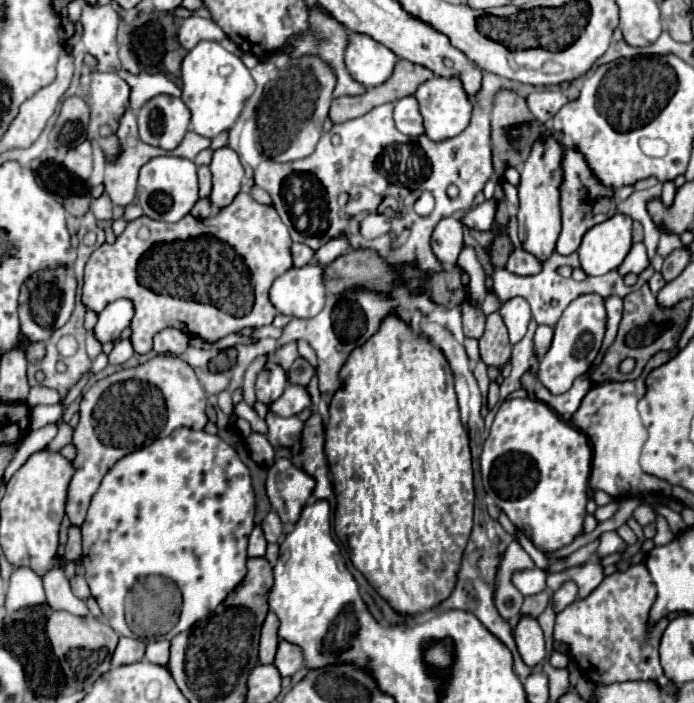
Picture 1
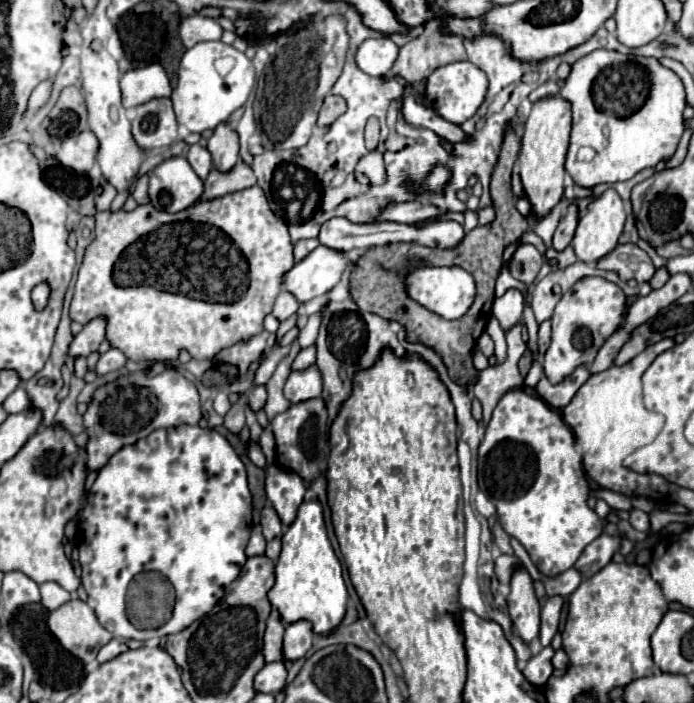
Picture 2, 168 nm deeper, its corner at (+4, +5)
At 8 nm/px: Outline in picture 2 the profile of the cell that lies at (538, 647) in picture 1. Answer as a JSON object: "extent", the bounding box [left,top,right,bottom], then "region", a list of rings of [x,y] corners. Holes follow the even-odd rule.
{"extent":[507,569,539,645],"region":[[[517,569],[513,573],[507,605],[517,635],[525,645],[531,645],[533,639],[539,637],[539,601],[533,591],[533,581],[525,569]]]}

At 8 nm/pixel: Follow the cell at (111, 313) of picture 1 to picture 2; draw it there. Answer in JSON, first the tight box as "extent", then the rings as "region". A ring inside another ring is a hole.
{"extent":[69,317,107,357],"region":[[[95,317],[93,321],[89,321],[79,335],[75,335],[71,347],[69,347],[69,355],[79,357],[79,355],[89,355],[91,351],[97,351],[101,341],[105,339],[105,327],[107,321],[105,317]]]}

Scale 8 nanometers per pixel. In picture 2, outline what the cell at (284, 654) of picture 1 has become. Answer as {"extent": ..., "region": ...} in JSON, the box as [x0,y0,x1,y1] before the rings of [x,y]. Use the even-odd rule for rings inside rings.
{"extent":[283,621,315,661],"region":[[[307,621],[287,625],[285,637],[283,637],[283,661],[301,659],[313,645],[313,637],[315,635],[311,631],[311,623]]]}

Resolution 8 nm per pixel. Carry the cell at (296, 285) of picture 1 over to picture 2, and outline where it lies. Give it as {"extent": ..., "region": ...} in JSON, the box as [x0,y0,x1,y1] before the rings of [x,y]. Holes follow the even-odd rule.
{"extent":[283,245,347,303],"region":[[[319,245],[285,273],[283,285],[299,303],[305,303],[331,291],[341,281],[345,267],[347,261],[341,251]]]}

